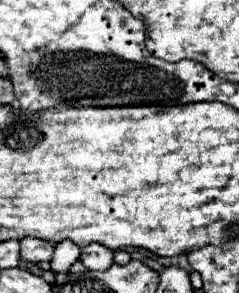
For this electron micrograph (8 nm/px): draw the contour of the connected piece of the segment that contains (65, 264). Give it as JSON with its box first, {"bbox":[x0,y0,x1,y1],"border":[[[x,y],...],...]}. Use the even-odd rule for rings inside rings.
{"bbox":[51,242,79,272],"border":[[[61,242],[55,246],[51,270],[53,272],[67,272],[69,266],[77,260],[79,260],[79,246],[75,246],[73,242]]]}

